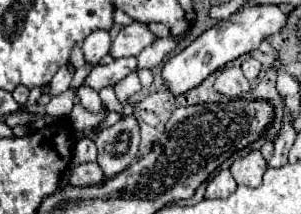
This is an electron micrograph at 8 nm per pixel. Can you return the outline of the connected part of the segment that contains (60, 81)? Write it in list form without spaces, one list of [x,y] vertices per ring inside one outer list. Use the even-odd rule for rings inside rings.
[[[71,63],[63,65],[63,67],[55,73],[53,81],[49,83],[49,95],[51,95],[51,97],[55,97],[55,95],[61,95],[63,91],[67,91],[67,89],[69,89],[69,85],[71,85],[73,73],[75,73],[75,69],[73,69],[73,65],[71,65]]]

